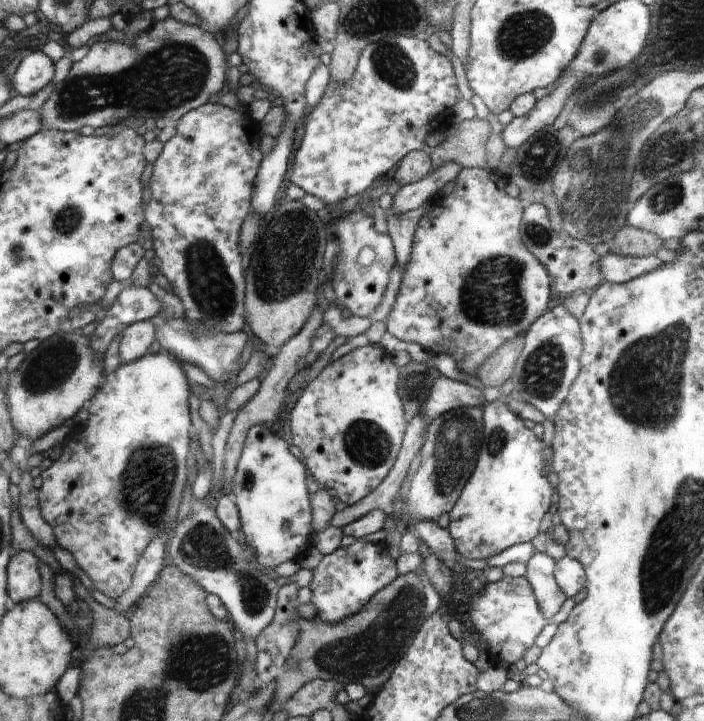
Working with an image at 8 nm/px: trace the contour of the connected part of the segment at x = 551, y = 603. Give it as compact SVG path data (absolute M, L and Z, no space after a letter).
M535 553L527 567L525 578L530 582L548 621L551 621L566 601L566 594L555 580L556 561L546 553Z

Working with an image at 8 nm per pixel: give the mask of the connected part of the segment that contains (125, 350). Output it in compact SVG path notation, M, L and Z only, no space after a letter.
M150 319L130 324L121 337L119 360L120 365L123 365L146 356L148 348L155 340L154 324Z

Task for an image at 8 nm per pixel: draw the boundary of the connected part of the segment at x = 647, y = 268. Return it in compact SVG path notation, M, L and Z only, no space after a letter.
M611 251L603 258L600 258L600 273L604 282L624 284L640 278L644 274L664 266L656 256L650 257L624 257L616 256Z

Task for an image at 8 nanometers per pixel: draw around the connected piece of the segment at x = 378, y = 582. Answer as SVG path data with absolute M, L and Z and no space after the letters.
M357 539L346 548L340 546L335 552L324 555L318 567L313 570L314 579L309 588L312 588L312 602L316 606L317 615L324 622L339 624L348 616L356 615L381 590L398 578L395 561L388 554L387 544L364 542Z

